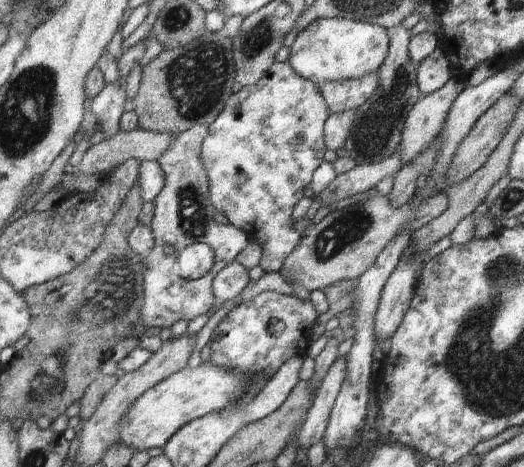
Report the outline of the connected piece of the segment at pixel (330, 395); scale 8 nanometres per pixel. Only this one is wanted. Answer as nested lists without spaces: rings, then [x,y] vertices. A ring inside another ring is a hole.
[[[348,353],[335,360],[316,393],[313,407],[309,410],[307,421],[297,441],[304,451],[324,438],[336,399],[346,378],[347,355]]]

